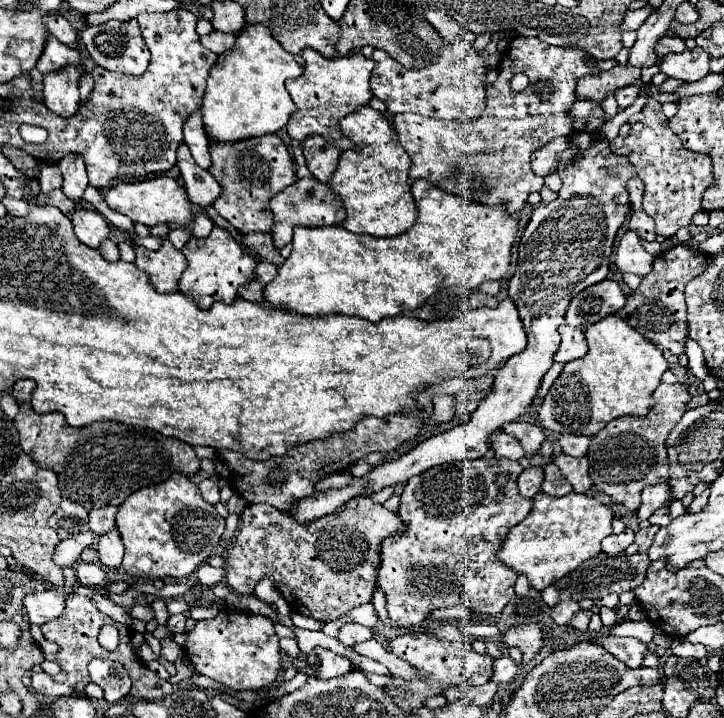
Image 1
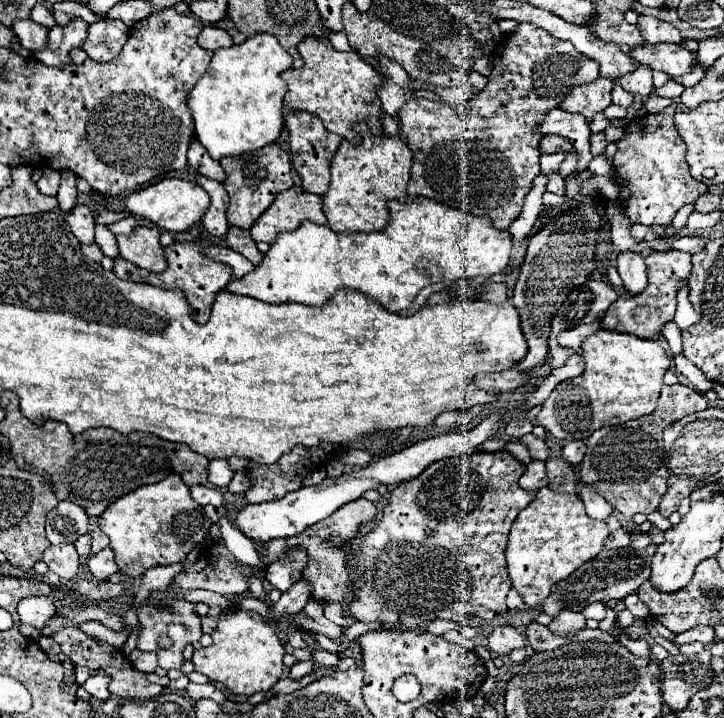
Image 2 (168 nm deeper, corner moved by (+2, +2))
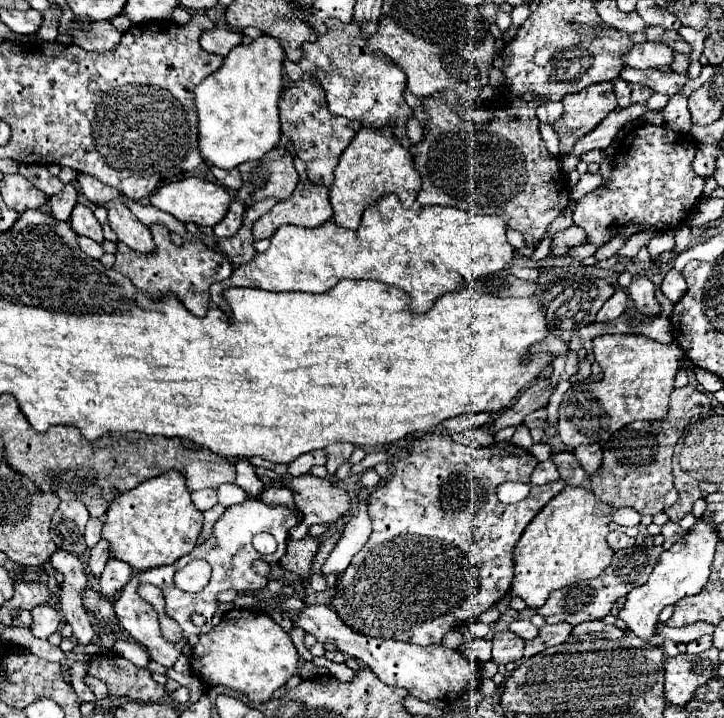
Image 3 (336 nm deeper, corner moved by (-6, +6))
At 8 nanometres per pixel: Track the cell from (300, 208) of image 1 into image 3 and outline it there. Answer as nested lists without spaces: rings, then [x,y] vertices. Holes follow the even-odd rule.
[[[298,181],[294,193],[276,203],[266,215],[262,215],[252,225],[254,241],[268,239],[280,225],[300,225],[300,227],[320,227],[332,219],[332,205],[328,201],[328,187],[314,185],[310,181]]]

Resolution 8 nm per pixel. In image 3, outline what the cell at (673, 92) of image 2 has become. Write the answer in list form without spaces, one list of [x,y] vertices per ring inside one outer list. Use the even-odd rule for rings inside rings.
[[[652,93],[652,97],[648,99],[648,103],[640,105],[640,109],[662,109],[664,105],[668,103],[668,97],[666,95],[660,95],[660,93]]]

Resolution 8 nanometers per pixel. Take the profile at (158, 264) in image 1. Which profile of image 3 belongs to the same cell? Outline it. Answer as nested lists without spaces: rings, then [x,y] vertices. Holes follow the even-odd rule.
[[[122,201],[102,203],[108,209],[108,223],[118,235],[118,241],[126,243],[134,251],[154,251],[154,243],[146,225],[142,225]]]

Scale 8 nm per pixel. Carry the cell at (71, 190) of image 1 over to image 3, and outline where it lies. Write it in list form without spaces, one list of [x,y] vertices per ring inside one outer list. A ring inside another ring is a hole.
[[[68,183],[68,185],[64,185],[64,189],[60,193],[56,193],[54,197],[48,199],[46,209],[54,219],[68,221],[74,205],[76,205],[76,187],[74,187],[74,183]]]

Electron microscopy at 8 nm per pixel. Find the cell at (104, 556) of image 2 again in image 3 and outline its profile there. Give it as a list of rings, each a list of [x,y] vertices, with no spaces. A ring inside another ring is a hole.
[[[108,559],[106,569],[99,580],[101,593],[106,599],[114,597],[126,587],[130,577],[132,577],[132,567],[128,563],[118,561],[118,559]]]

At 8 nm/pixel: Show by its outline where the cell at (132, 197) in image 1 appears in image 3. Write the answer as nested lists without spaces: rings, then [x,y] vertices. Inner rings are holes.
[[[188,177],[188,179],[182,179],[182,181],[168,183],[168,185],[160,187],[150,197],[150,203],[154,207],[174,215],[178,221],[182,221],[182,223],[190,221],[190,223],[196,223],[196,225],[202,225],[202,227],[214,227],[216,223],[220,223],[232,201],[234,201],[234,197],[230,197],[230,193],[226,189],[222,189],[218,183],[210,183],[210,181],[204,181],[204,179],[198,179],[198,177]]]

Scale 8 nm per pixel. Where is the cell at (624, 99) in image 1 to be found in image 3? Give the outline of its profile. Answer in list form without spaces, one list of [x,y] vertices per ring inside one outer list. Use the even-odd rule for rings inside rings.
[[[616,79],[616,81],[614,81],[614,95],[616,95],[618,105],[620,105],[622,109],[630,105],[630,89],[632,89],[632,85],[626,83],[624,79]]]

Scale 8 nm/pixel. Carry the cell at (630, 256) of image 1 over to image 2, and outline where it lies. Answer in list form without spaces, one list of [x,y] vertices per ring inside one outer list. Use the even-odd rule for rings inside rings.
[[[624,251],[616,259],[616,269],[624,281],[626,291],[640,293],[648,283],[648,267],[640,253]]]

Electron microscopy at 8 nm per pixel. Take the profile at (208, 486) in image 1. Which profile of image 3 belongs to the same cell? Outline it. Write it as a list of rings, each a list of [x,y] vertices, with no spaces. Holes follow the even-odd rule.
[[[200,489],[200,491],[194,491],[192,493],[192,503],[198,511],[208,511],[210,507],[214,507],[218,503],[218,497],[216,497],[216,489]]]

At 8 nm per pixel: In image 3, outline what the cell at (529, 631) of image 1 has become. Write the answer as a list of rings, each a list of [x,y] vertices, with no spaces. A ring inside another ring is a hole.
[[[502,631],[496,633],[492,639],[492,661],[494,663],[510,663],[510,661],[520,661],[522,651],[524,651],[524,639],[514,635],[512,631]]]

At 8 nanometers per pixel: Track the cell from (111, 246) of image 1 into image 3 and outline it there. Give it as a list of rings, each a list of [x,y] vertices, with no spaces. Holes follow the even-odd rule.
[[[78,237],[78,245],[80,245],[80,247],[82,247],[82,251],[84,251],[86,255],[90,255],[90,257],[100,257],[100,255],[104,255],[104,251],[102,251],[102,245],[94,243],[92,239]]]

